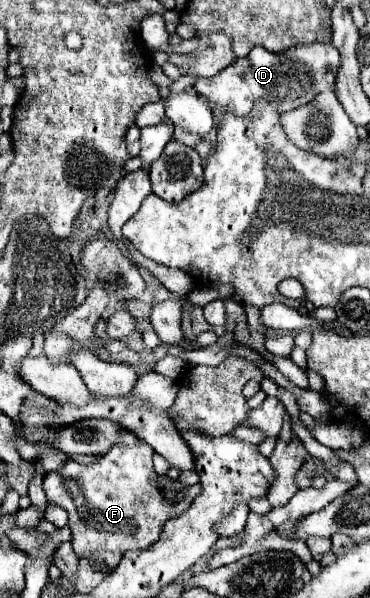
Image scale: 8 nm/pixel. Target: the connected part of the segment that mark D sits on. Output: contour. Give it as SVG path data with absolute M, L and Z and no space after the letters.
M330 42L298 44L278 54L256 46L246 58L238 58L228 68L224 68L218 76L202 78L194 86L198 94L208 98L210 104L220 108L230 106L236 116L246 116L252 110L254 102L258 100L272 102L276 104L278 112L286 112L312 102L318 92L324 92L324 90L336 92L334 80L336 80L338 68L340 68L340 52Z

